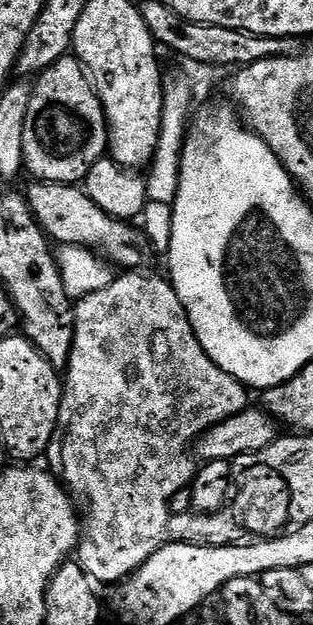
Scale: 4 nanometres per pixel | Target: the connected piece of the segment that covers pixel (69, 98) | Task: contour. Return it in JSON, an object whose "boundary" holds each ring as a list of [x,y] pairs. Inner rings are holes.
{"boundary":[[[68,54],[63,56],[57,62],[53,62],[47,68],[42,69],[38,73],[39,81],[34,81],[31,97],[29,98],[29,110],[25,114],[25,142],[23,143],[23,163],[26,171],[32,172],[32,177],[35,180],[48,180],[49,182],[57,182],[58,184],[74,184],[78,185],[80,182],[86,181],[89,170],[96,167],[100,163],[99,160],[103,156],[103,151],[106,153],[109,148],[109,127],[107,124],[107,115],[103,112],[101,102],[97,98],[95,88],[91,85],[91,77],[87,75],[86,68],[75,59],[74,55]]]}

